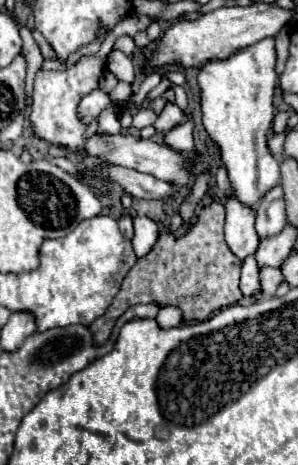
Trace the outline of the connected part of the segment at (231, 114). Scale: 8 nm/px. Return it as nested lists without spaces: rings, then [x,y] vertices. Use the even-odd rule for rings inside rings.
[[[264,38],[248,48],[240,48],[226,60],[208,60],[198,72],[204,128],[220,148],[220,158],[232,184],[232,196],[252,210],[256,210],[256,204],[264,194],[280,182],[280,162],[268,150],[268,132],[272,130],[274,120],[272,94],[276,80],[274,38]]]

